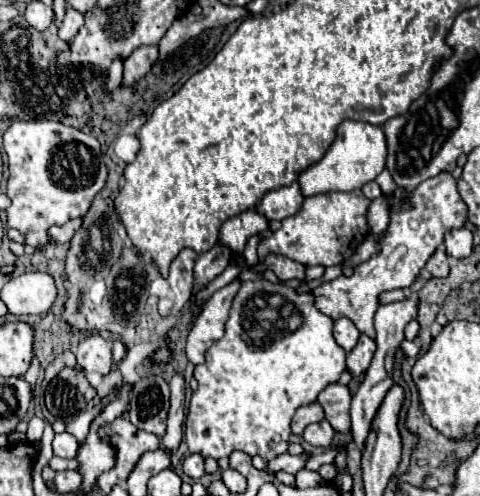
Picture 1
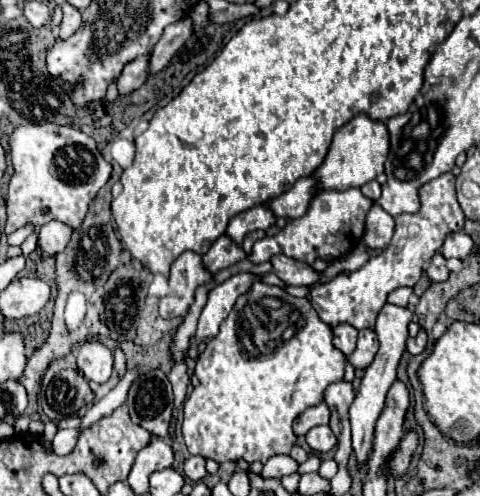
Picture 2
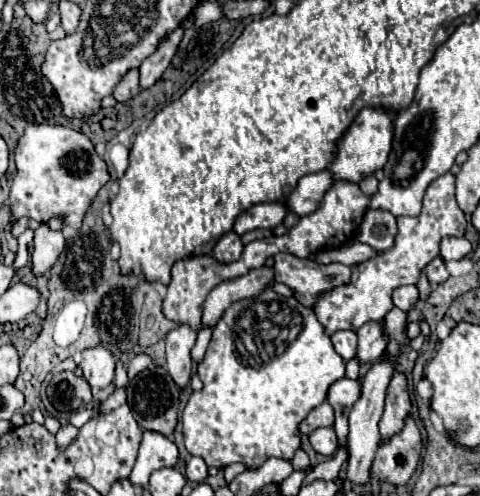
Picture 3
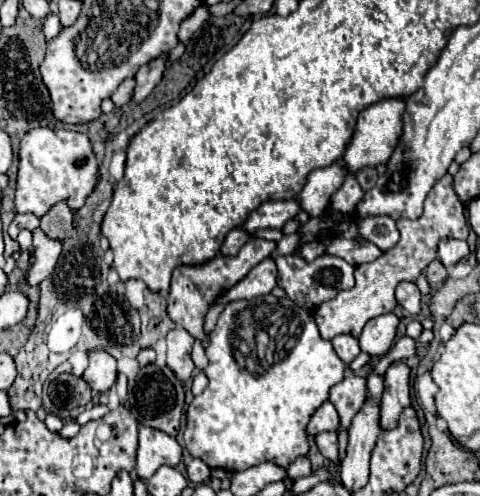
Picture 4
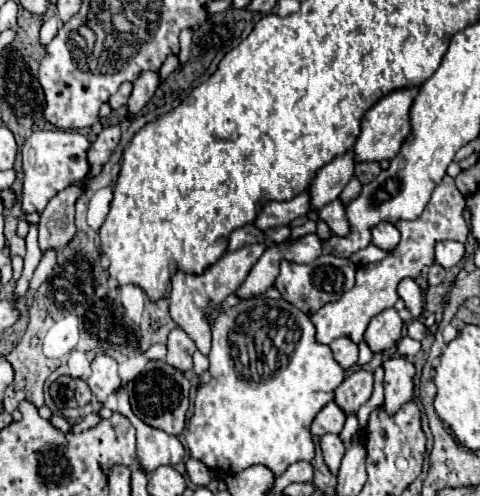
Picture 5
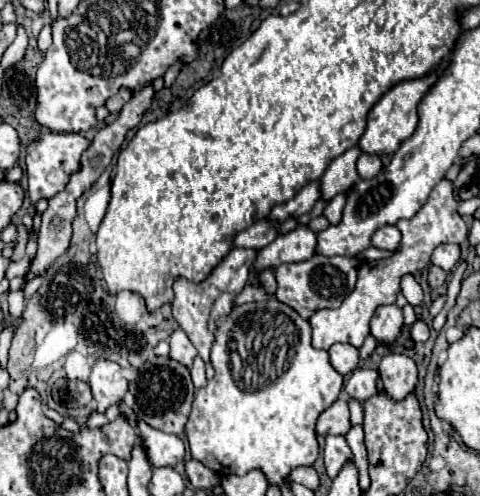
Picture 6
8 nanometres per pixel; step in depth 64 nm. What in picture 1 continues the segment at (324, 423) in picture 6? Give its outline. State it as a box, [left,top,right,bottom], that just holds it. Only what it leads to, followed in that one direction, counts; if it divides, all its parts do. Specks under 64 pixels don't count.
[292,402,324,436]

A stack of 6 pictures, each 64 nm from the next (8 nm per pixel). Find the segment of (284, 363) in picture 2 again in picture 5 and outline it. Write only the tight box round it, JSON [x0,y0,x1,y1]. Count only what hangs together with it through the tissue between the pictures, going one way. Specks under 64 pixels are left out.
[186,300,344,476]

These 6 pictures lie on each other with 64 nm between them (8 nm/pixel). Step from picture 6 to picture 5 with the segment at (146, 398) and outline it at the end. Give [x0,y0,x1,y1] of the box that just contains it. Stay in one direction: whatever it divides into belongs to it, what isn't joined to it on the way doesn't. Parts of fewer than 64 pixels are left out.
[128,360,190,436]

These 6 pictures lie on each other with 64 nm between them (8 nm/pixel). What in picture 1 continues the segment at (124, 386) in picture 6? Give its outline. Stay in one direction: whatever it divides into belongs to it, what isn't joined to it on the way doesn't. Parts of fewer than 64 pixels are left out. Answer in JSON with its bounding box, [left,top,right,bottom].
[76,334,112,376]

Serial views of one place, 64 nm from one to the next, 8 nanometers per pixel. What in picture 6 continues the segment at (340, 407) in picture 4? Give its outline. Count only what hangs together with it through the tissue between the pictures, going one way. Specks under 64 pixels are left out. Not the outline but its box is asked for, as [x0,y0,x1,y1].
[346,368,378,402]

